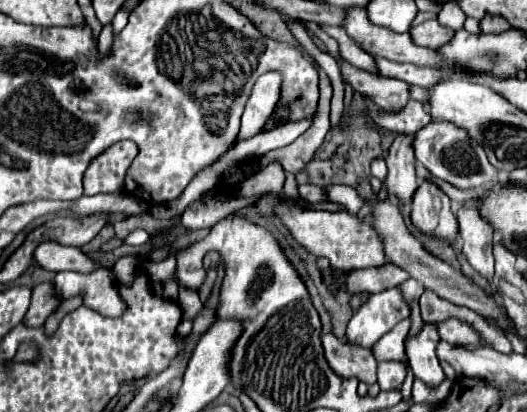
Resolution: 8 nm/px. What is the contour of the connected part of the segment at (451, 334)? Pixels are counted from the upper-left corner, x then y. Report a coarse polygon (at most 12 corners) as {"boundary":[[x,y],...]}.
{"boundary":[[461,321],[439,323],[443,341],[477,345],[479,333]]}

